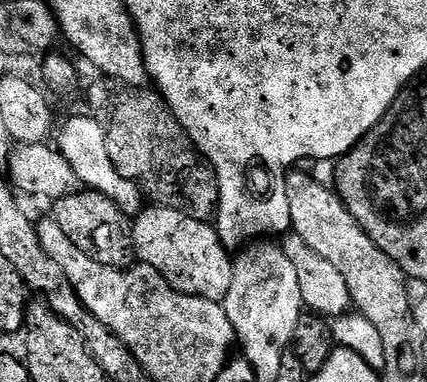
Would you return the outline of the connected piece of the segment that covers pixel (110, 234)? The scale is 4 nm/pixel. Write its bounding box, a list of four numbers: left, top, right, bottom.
[52,188,135,268]

